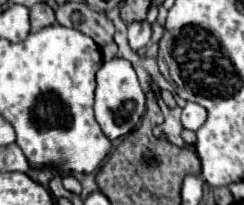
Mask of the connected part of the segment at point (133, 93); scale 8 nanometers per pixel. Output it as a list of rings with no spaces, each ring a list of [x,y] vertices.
[[[119,57],[103,63],[103,67],[97,71],[97,89],[95,89],[95,117],[103,133],[111,141],[123,137],[135,129],[143,113],[145,113],[145,93],[139,85],[139,79],[131,63]]]

